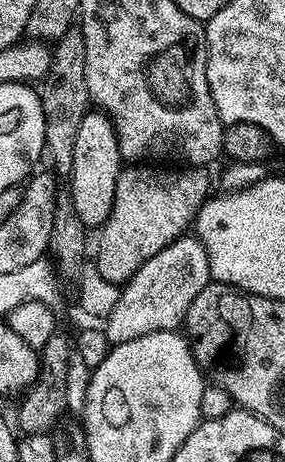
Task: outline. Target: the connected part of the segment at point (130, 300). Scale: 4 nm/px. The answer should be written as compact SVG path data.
M194 235L177 238L145 262L120 288L116 305L105 318L108 339L112 345L120 345L153 331L178 330L186 322L189 303L193 303L212 280L209 255L203 242Z

